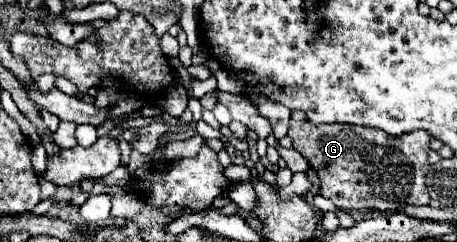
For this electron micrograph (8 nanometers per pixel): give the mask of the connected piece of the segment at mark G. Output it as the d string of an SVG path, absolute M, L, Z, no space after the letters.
M338 123L326 127L288 129L294 149L308 159L318 173L320 195L330 199L344 211L376 211L396 213L406 205L428 205L430 195L426 187L428 143L426 131L410 131L406 135L386 135L368 127L342 127Z

